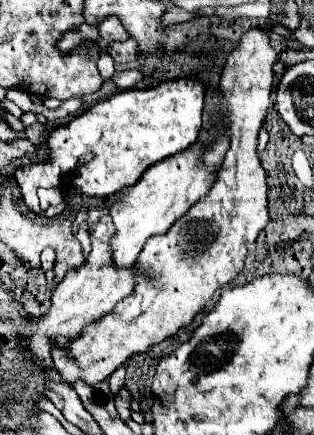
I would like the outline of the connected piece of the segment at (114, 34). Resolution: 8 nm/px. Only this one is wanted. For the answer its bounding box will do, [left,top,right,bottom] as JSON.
[99,16,129,46]

